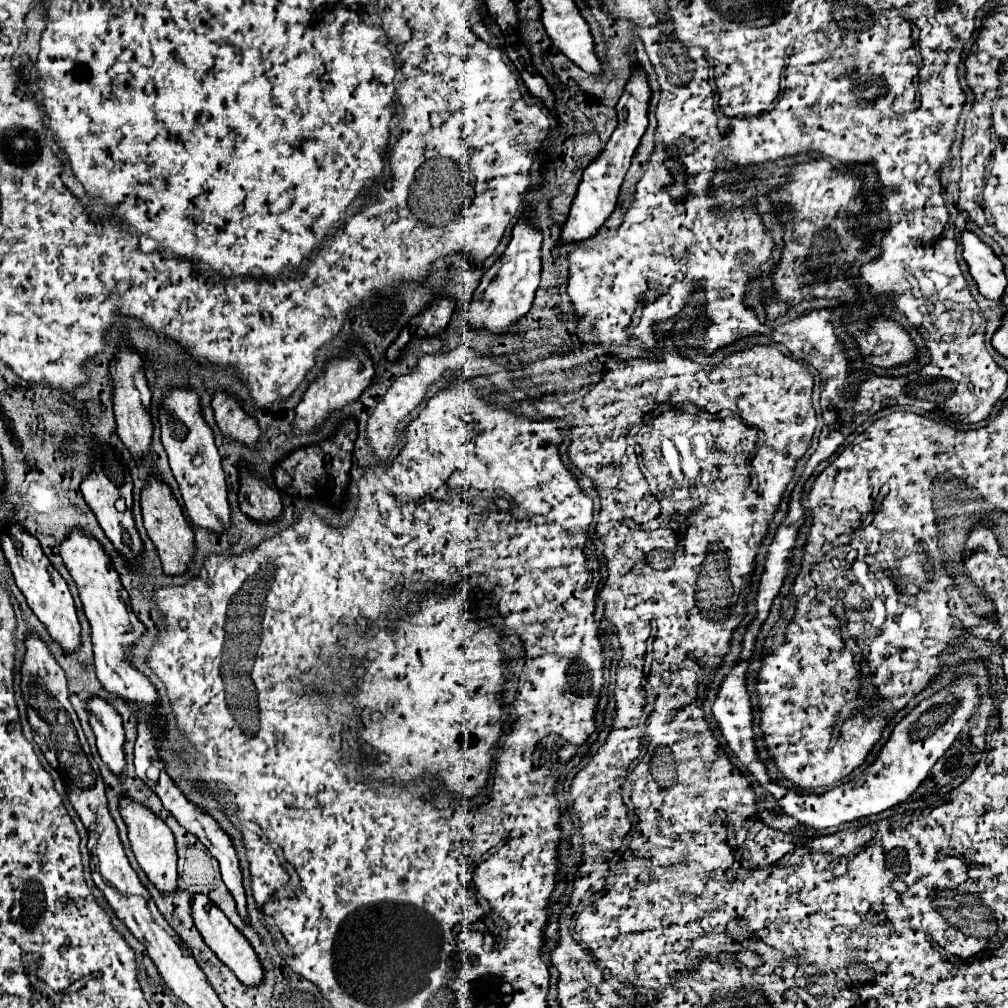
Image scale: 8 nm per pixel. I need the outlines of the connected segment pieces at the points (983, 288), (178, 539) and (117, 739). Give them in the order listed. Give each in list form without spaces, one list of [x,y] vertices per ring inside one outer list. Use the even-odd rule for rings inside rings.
[[[970,230],[960,232],[960,244],[964,248],[964,260],[970,266],[970,276],[976,280],[980,294],[992,300],[1000,300],[1006,288],[1002,262],[994,256],[990,246],[986,246]]]
[[[150,480],[148,486],[142,490],[142,516],[144,528],[154,542],[158,556],[162,560],[162,568],[166,576],[182,576],[194,558],[194,530],[182,514],[180,504],[172,496],[170,488],[158,480]]]
[[[92,698],[88,702],[90,724],[96,736],[96,746],[102,762],[118,776],[122,776],[126,768],[124,754],[124,728],[118,712],[106,704],[102,698]]]

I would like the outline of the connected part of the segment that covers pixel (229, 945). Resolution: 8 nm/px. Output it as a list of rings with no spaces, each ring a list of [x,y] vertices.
[[[194,896],[192,900],[192,916],[198,932],[202,934],[206,946],[236,974],[236,978],[246,986],[260,986],[264,982],[264,968],[260,964],[260,958],[256,956],[252,944],[230,924],[230,920],[214,906],[210,904],[208,896]]]

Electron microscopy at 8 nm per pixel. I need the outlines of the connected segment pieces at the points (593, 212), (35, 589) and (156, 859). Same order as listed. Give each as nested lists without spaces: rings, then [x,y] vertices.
[[[634,64],[632,68],[632,76],[624,88],[624,94],[616,106],[616,114],[618,114],[618,126],[612,132],[606,148],[602,150],[602,154],[584,170],[582,182],[578,186],[578,194],[572,202],[572,210],[568,220],[562,226],[560,232],[560,244],[572,244],[572,242],[582,242],[582,240],[590,240],[600,232],[600,226],[610,218],[610,214],[616,208],[616,198],[618,198],[618,190],[620,184],[624,182],[624,176],[630,168],[630,160],[640,144],[642,134],[646,132],[648,126],[648,104],[652,98],[652,90],[648,86],[648,76],[644,72],[644,68],[640,64]]]
[[[6,528],[2,534],[2,550],[6,554],[6,560],[12,568],[16,586],[26,596],[28,606],[38,616],[38,620],[46,626],[52,640],[66,652],[72,654],[80,646],[80,622],[74,608],[74,598],[68,590],[66,580],[54,570],[50,560],[44,556],[38,540],[34,540],[28,532],[22,532],[22,528]]]
[[[122,800],[120,802],[120,814],[124,822],[128,824],[128,838],[132,844],[132,852],[136,854],[136,860],[140,868],[146,872],[148,880],[158,888],[162,894],[174,894],[178,890],[178,870],[176,870],[176,846],[174,846],[174,836],[170,828],[158,820],[148,808],[132,802],[132,800]]]

